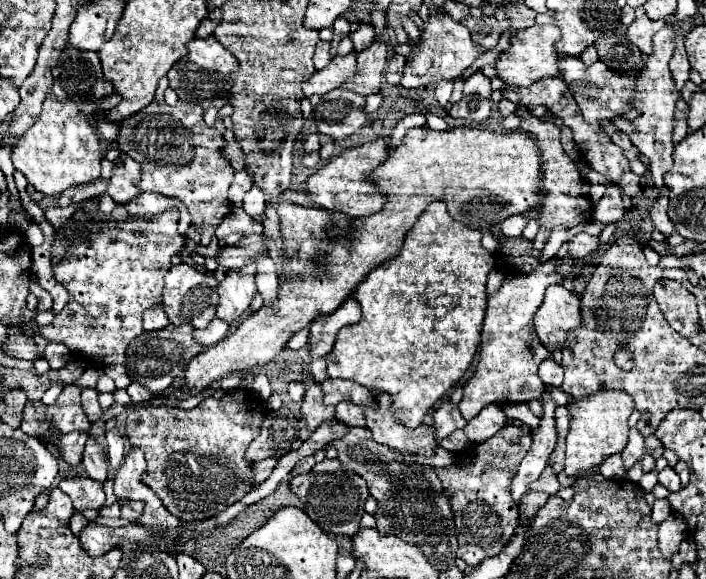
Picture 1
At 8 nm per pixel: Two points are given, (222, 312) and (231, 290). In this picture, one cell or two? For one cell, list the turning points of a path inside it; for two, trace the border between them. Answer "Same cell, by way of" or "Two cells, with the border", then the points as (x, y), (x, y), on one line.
Same cell, by way of (225, 301)

